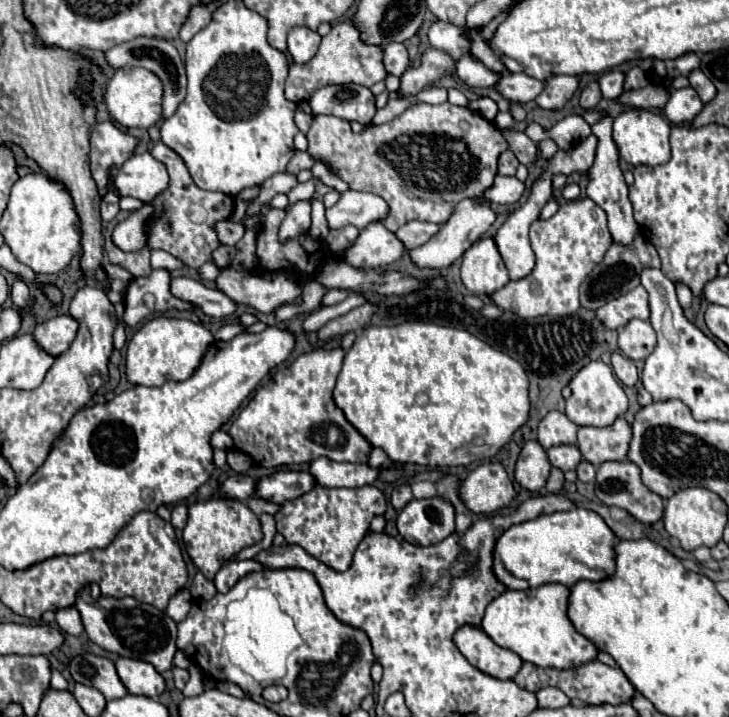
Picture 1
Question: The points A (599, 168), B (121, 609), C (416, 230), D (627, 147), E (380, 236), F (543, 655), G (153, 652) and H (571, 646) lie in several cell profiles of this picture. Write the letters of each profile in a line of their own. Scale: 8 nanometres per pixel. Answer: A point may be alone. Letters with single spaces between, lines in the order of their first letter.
A
B G
C
D
E
F H

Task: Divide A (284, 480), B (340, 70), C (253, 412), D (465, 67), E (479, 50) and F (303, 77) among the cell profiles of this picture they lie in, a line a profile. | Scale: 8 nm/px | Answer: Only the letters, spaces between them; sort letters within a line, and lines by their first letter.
A
B F
C
D
E

